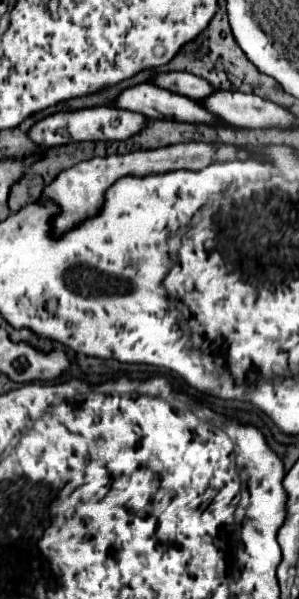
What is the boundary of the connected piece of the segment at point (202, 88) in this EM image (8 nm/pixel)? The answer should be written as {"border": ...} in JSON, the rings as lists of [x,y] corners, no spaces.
{"border":[[[188,72],[160,74],[160,76],[156,76],[154,84],[162,86],[162,88],[166,88],[170,92],[196,98],[196,100],[204,100],[204,98],[208,98],[208,94],[216,92],[216,88],[208,80],[204,80],[200,76],[194,76],[194,74],[188,74]]]}

